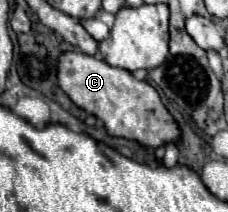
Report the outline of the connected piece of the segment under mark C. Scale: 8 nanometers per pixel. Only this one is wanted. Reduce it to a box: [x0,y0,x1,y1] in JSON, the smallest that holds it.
[58,52,182,148]

